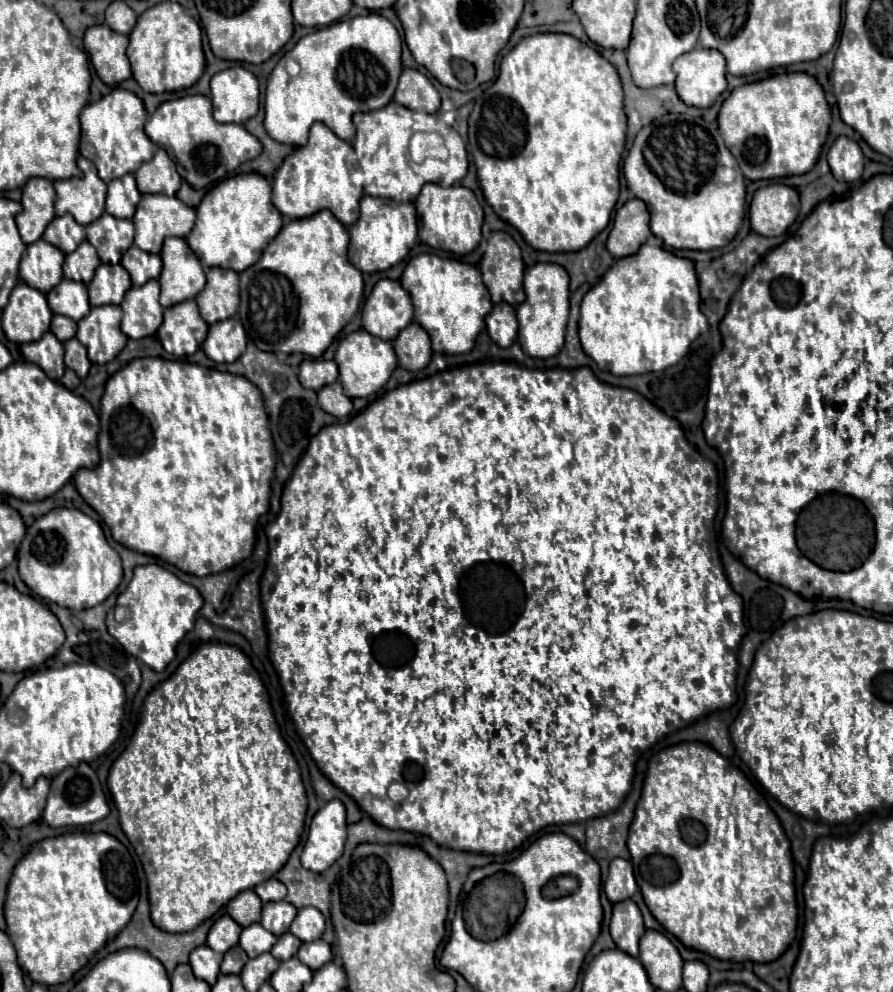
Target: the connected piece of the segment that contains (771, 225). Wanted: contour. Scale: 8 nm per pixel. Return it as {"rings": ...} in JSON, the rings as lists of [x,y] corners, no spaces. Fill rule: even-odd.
{"rings":[[[773,183],[755,191],[749,205],[751,229],[765,237],[777,237],[787,231],[799,213],[799,195],[793,187]]]}

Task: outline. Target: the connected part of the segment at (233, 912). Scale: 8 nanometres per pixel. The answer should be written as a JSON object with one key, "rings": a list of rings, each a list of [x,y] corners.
{"rings":[[[247,889],[227,903],[227,915],[231,915],[241,927],[247,927],[261,919],[261,907],[263,901],[257,897],[257,893]]]}

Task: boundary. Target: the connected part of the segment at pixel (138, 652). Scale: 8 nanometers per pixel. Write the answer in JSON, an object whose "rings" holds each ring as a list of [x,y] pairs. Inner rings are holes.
{"rings":[[[139,565],[133,569],[133,579],[127,589],[117,597],[117,605],[129,609],[123,623],[117,623],[113,609],[107,613],[109,633],[125,647],[127,653],[147,663],[153,671],[163,671],[175,657],[177,643],[193,629],[195,615],[203,605],[199,591],[179,581],[171,571],[161,565]]]}

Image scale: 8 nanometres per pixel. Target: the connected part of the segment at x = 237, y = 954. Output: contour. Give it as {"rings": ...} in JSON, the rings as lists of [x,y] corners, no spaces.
{"rings":[[[235,945],[233,949],[229,949],[229,953],[223,955],[221,973],[235,973],[235,975],[239,975],[243,965],[245,965],[245,961],[249,961],[247,953],[239,945]]]}

